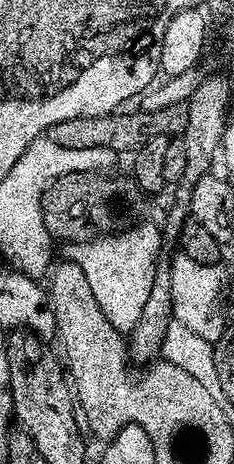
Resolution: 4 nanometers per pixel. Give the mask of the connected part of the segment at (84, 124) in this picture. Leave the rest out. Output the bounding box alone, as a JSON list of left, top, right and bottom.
[52,101,188,154]

